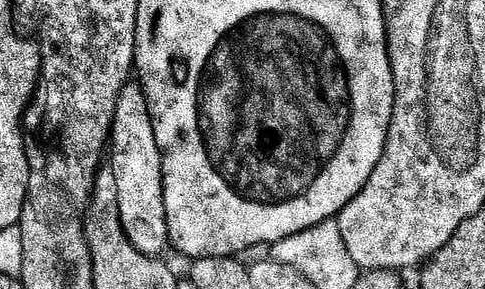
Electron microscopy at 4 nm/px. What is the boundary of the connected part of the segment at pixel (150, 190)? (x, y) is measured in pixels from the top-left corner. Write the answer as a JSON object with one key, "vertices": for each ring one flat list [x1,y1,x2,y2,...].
{"vertices":[[137,100,133,102,130,106,122,105,118,109,116,116,116,125,114,125,113,133,111,135,111,154,113,150,113,178,112,181,117,187,117,203,119,204,119,212,121,213,121,223,123,228,127,232,127,236,131,240,133,247,138,250,141,254,145,255,146,258,156,259,157,254,161,254,165,249,170,249,171,243,169,240,169,229,165,223,165,180,161,172,161,149,157,147,157,141,155,140,155,128,153,127,153,117,149,114,149,105,144,102,144,100]]}

